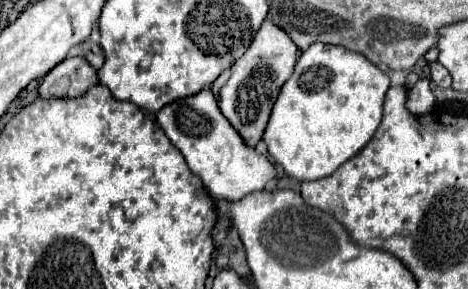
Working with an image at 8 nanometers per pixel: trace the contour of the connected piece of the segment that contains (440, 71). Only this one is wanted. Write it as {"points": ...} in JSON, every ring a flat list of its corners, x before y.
{"points":[[431,62,431,80,439,86,439,88,449,88,451,86,451,74,447,72,447,68,443,68,441,62]]}

